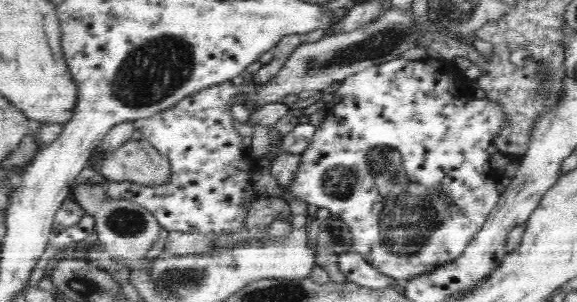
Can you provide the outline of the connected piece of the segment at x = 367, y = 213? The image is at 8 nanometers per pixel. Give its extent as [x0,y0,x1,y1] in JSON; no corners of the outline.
[284,57,507,282]

